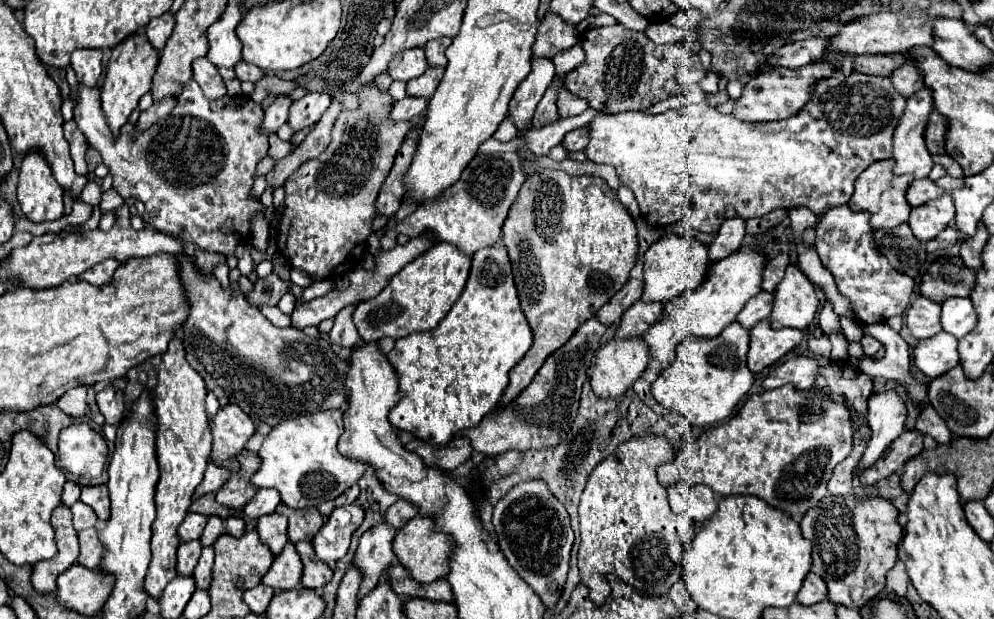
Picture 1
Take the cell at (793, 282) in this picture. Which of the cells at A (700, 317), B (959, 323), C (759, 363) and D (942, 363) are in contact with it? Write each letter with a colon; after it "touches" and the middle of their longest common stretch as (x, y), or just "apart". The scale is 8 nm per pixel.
A: touches (772, 306)
B: apart
C: touches (782, 328)
D: apart

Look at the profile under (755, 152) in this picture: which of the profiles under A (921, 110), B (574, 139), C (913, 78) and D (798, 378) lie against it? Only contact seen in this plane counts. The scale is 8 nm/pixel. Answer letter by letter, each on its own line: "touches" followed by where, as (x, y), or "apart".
A: touches (895, 128)
B: touches (588, 137)
C: touches (895, 89)
D: apart

